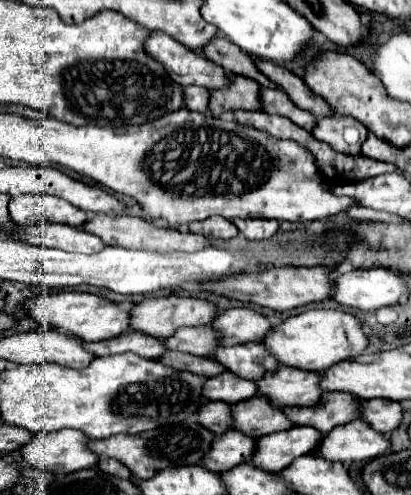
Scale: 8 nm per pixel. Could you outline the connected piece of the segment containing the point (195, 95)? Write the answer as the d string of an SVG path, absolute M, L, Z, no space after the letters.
M194 85L184 87L184 103L186 103L186 109L204 113L208 107L208 89L194 87Z

